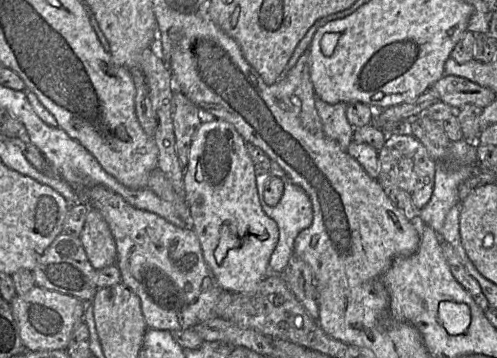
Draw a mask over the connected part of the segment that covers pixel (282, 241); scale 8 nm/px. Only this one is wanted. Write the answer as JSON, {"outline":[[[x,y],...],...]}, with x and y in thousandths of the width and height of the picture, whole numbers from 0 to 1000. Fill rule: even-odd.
{"outline":[[[513,464],[515,522],[525,581],[539,606],[555,620],[561,645],[557,684],[541,726],[541,751],[545,754],[547,765],[565,768],[586,712],[592,707],[594,665],[608,642],[624,634],[628,626],[630,581],[616,536],[600,517],[594,517],[579,494],[579,489],[569,497],[571,503],[567,503],[571,511],[571,531],[563,561],[549,578],[541,575],[531,561],[529,531],[535,508],[543,500],[543,494],[545,489],[541,483],[541,475]]]}

